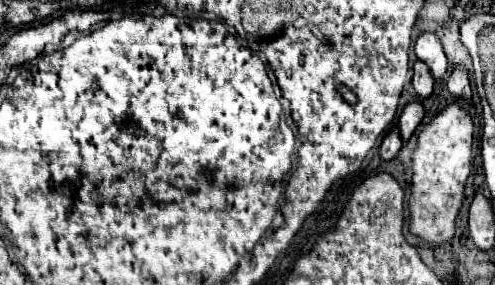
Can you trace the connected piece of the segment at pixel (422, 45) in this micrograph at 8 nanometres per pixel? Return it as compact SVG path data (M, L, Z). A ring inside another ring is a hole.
M419 35L419 39L415 41L415 55L429 65L433 79L441 79L447 73L447 57L435 35Z

